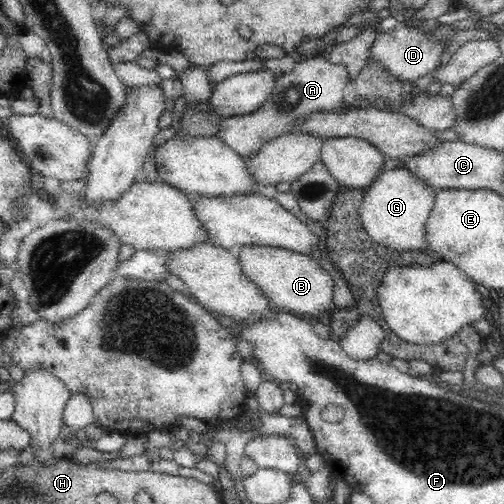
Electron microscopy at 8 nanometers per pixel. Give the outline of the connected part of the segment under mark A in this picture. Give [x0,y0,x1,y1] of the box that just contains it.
[218,53,350,161]

